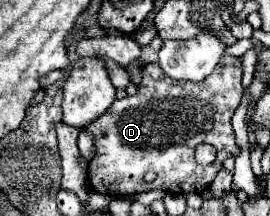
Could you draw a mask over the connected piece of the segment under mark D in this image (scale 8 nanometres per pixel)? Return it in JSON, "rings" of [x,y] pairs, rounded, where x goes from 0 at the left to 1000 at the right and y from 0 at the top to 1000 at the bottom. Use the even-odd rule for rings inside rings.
{"rings":[[[830,255],[785,347],[763,375],[644,375],[593,329],[578,292],[533,301],[526,319],[526,384],[496,440],[467,440],[459,458],[430,458],[407,505],[326,579],[326,606],[348,616],[356,644],[356,708],[326,764],[326,819],[348,884],[400,903],[400,912],[452,912],[452,903],[504,903],[556,875],[600,875],[637,903],[696,903],[696,894],[748,894],[785,829],[807,810],[830,736],[881,727],[889,681],[874,671],[867,597],[859,597],[859,532],[896,468],[896,264]],[[741,662],[770,662],[800,681],[807,718],[778,773],[748,773],[719,736],[719,690]],[[541,792],[570,792],[578,829],[563,847],[533,847],[526,819]]]}

